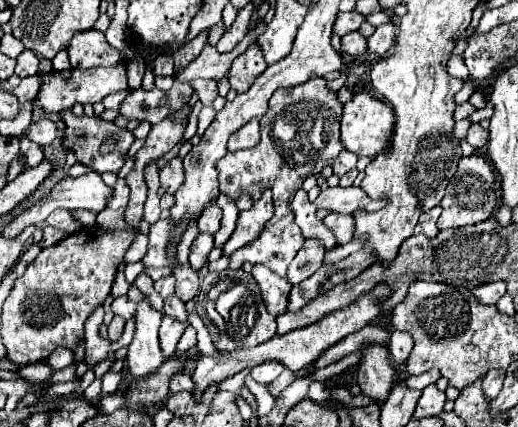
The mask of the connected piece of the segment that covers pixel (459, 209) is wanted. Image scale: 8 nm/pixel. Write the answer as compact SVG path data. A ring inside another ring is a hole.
M480 155L462 157L458 161L458 171L452 177L450 185L446 187L446 195L442 199L442 217L438 219L438 229L450 229L450 227L462 227L462 225L476 225L480 221L486 221L492 217L496 205L500 201L496 175L492 167L486 163Z

